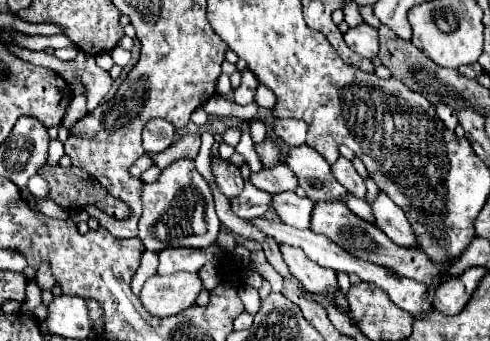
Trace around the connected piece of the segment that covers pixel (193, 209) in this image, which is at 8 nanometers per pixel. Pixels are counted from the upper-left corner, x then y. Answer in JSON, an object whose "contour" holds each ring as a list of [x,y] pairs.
{"contour":[[[177,160],[177,164],[171,164],[161,172],[157,182],[145,182],[141,188],[141,202],[143,214],[139,218],[137,236],[143,242],[145,250],[161,252],[171,246],[207,248],[215,244],[221,222],[215,214],[211,190],[191,160]]]}

